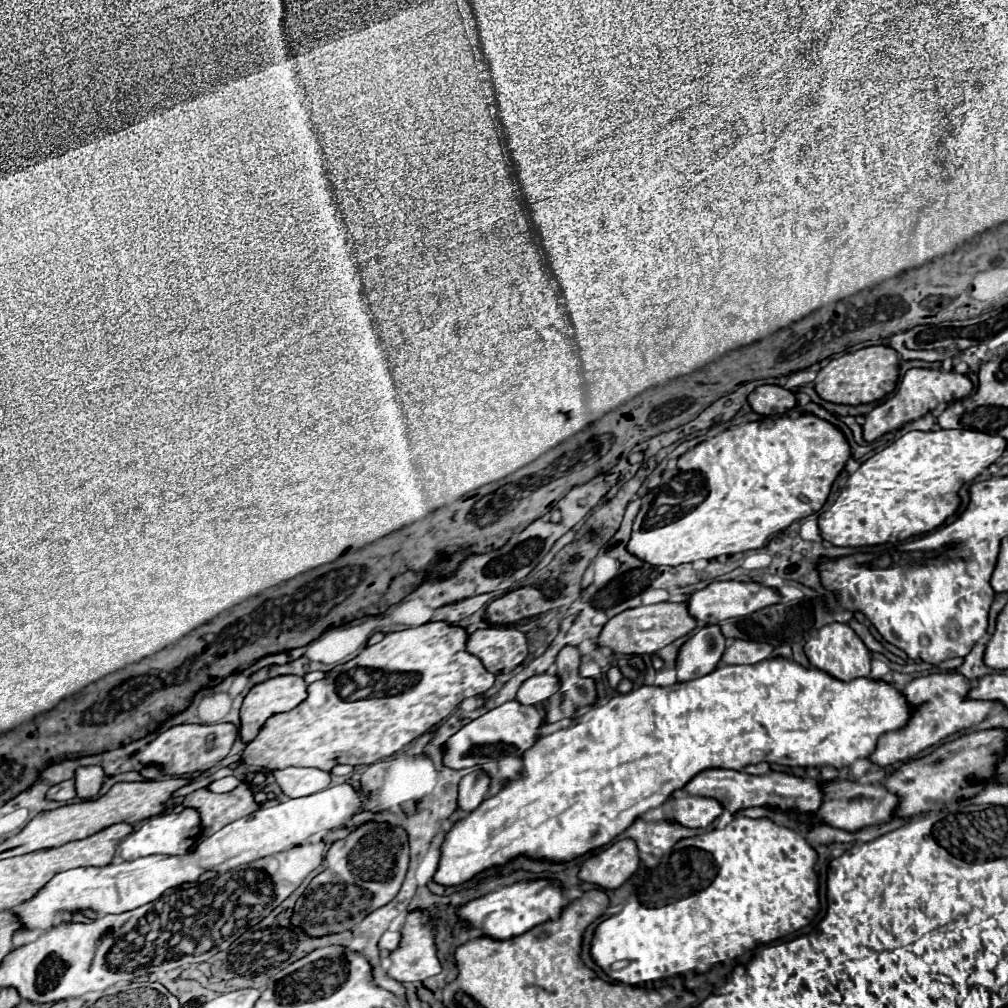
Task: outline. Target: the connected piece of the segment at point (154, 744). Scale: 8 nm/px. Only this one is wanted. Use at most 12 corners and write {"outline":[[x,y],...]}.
{"outline":[[180,724],[134,756],[166,776],[228,756],[234,724]]}

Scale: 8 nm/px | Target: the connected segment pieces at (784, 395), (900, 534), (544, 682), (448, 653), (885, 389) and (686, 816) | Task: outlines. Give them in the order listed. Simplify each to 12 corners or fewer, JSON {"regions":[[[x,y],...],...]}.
{"regions":[[[758,386],[748,404],[756,414],[786,414],[796,406],[794,392]],[[978,430],[908,432],[818,516],[834,546],[936,530],[1006,450]],[[558,676],[528,678],[516,700],[542,704],[558,692]],[[466,630],[388,632],[270,716],[242,762],[394,756],[494,674]],[[868,346],[816,376],[822,400],[868,404],[898,382],[898,354]],[[674,796],[666,820],[706,828],[722,804],[706,796]]]}

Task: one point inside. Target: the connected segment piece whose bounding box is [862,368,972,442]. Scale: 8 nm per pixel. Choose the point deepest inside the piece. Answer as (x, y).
(922, 389)

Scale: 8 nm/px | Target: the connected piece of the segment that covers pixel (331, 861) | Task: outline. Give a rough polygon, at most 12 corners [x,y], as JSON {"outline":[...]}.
{"outline":[[366,822],[328,848],[290,924],[352,930],[398,894],[408,834]]}

